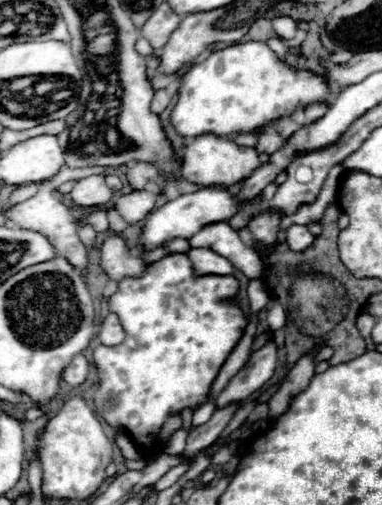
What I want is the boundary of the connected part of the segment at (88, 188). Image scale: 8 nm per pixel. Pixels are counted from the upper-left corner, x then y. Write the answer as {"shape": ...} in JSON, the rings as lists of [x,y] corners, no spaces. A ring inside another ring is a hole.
{"shape":[[[91,175],[81,181],[71,191],[71,197],[77,205],[105,205],[111,197],[113,191],[105,183],[105,175]]]}

